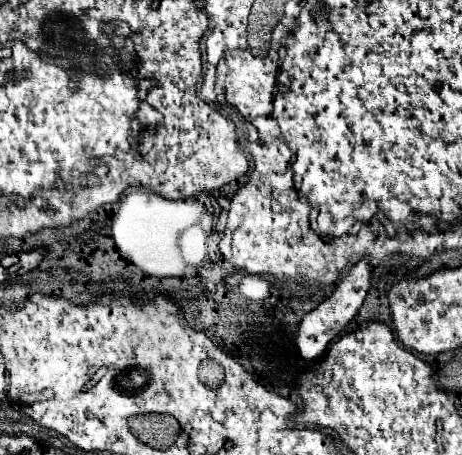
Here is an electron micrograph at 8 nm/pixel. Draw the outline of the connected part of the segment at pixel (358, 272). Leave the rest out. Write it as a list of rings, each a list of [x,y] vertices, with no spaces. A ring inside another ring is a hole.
[[[360,261],[358,265],[354,265],[350,269],[350,273],[340,281],[340,285],[336,287],[336,291],[332,293],[332,297],[328,297],[324,303],[320,303],[314,311],[310,311],[298,329],[298,337],[296,337],[296,347],[300,351],[300,355],[308,361],[322,357],[326,347],[330,345],[330,341],[346,327],[346,323],[358,313],[358,309],[364,303],[364,297],[368,293],[370,287],[370,267],[366,261]]]

